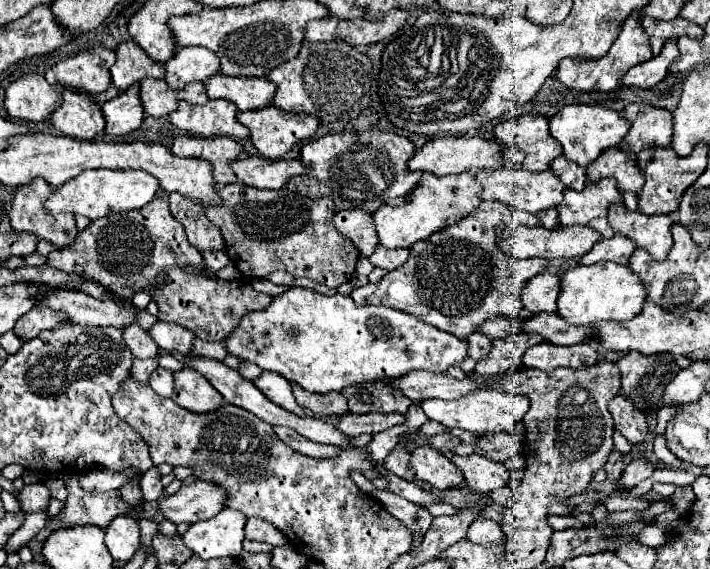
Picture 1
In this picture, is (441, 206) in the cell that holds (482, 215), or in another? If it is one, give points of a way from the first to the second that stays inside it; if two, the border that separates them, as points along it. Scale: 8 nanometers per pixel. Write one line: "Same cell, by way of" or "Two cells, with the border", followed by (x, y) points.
Two cells, with the border (410, 250), (412, 245), (428, 239), (430, 235), (470, 215), (480, 205), (481, 200)

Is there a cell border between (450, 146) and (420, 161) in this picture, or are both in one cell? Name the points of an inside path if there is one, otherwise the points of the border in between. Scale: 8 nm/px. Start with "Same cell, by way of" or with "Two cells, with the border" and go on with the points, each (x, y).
Same cell, by way of (434, 152)

